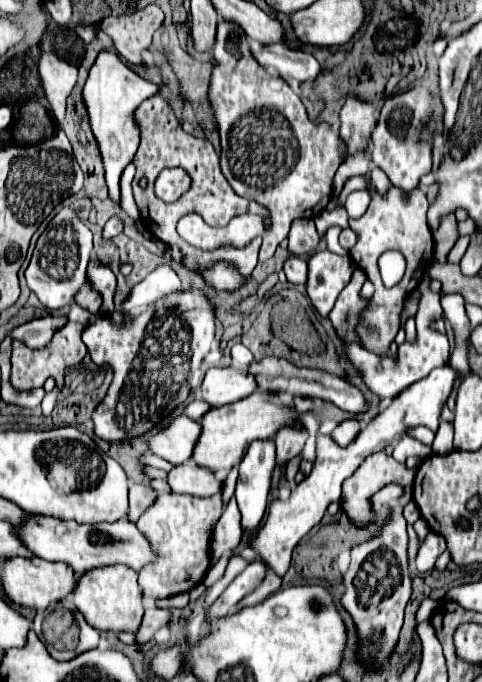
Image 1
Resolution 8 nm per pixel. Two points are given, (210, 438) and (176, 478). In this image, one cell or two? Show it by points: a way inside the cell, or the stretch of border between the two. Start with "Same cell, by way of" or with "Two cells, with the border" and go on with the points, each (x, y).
Two cells, with the border (190, 460), (191, 463), (204, 467), (209, 471), (212, 471), (218, 479), (222, 479)

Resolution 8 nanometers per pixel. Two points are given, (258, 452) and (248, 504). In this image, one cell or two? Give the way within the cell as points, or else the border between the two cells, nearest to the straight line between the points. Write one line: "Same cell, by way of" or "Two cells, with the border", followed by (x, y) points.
Same cell, by way of (255, 469)

